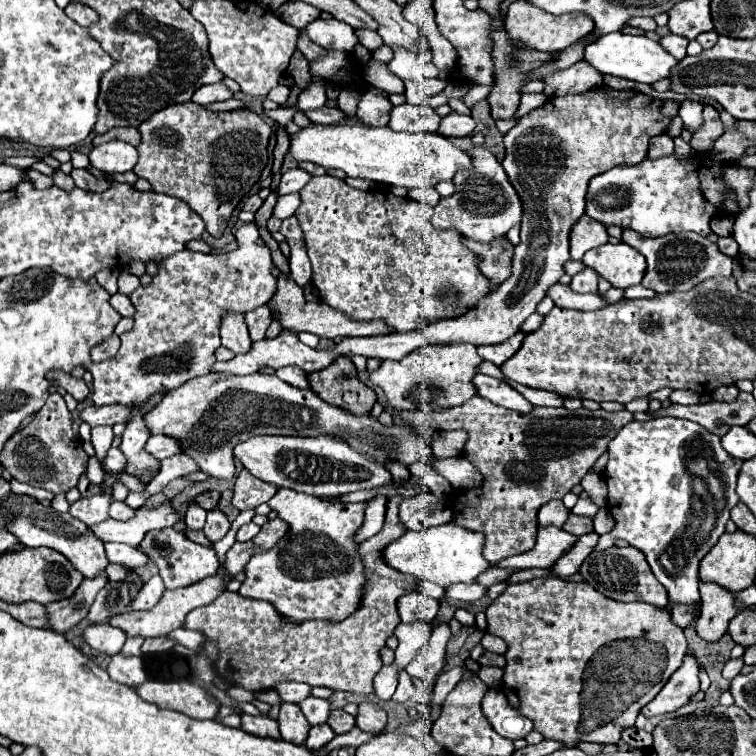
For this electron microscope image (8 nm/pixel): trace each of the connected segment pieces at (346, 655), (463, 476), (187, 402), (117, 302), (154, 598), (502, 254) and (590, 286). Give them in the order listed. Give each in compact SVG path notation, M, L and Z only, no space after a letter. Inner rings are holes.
M394 495L388 499L386 523L378 535L360 543L358 555L364 565L366 583L362 589L358 609L342 621L288 621L278 613L272 603L262 599L250 599L240 593L224 591L214 603L204 605L188 613L184 627L198 631L206 641L216 643L218 657L214 661L216 673L234 687L248 691L266 691L276 683L302 681L312 687L332 687L336 691L372 693L372 679L382 667L380 651L386 647L386 639L400 623L396 601L404 593L416 589L416 579L400 575L390 567L384 567L380 559L380 547L398 539L406 529L398 521L398 507L406 497Z
M450 457L450 459L436 459L434 471L442 475L454 489L468 489L480 485L480 473L464 459L464 457Z
M252 373L244 377L236 375L202 375L186 381L182 387L170 391L152 411L144 415L144 423L150 431L150 435L164 433L172 439L176 439L182 445L182 453L192 457L198 465L198 471L206 473L208 477L216 479L232 479L236 475L236 459L234 459L234 447L242 441L246 441L250 435L300 435L300 437L310 437L310 435L324 435L332 433L356 447L356 451L368 453L372 459L386 463L388 459L398 459L406 467L416 463L420 457L428 457L432 461L432 449L426 437L420 437L412 427L384 427L378 421L374 421L368 415L364 419L356 419L354 415L348 415L346 411L340 411L338 407L332 407L324 403L316 393L304 391L298 387L292 387L278 379L276 375L262 375L262 373Z
M116 293L116 295L112 295L110 303L112 303L112 307L114 307L122 317L134 317L134 309L136 309L136 307L132 305L132 301L130 301L126 295Z
M152 575L152 579L138 591L138 595L132 601L134 609L150 609L158 603L158 599L164 593L164 583L160 581L160 575Z
M464 239L464 243L468 243L468 249L482 255L480 257L482 259L482 271L486 275L490 275L492 283L500 285L510 275L510 259L514 255L514 249L508 243L508 239L494 239L488 245L472 243L470 239Z
M584 267L578 275L572 277L570 289L578 291L578 293L598 293L598 279L600 279L600 275L594 269Z

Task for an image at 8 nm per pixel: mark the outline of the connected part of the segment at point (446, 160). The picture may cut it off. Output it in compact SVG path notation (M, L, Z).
M310 123L290 135L290 151L288 151L298 163L308 161L322 165L324 169L342 169L348 177L362 177L376 183L388 183L396 187L428 187L436 185L440 181L452 181L458 167L468 167L470 159L468 155L452 145L446 137L438 133L400 133L392 131L390 127L366 127L366 125L322 125L322 123Z

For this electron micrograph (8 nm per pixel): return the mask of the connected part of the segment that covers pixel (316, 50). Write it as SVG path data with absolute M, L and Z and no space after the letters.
M300 33L300 39L298 39L298 49L306 55L308 61L316 61L318 57L322 57L326 51L322 47L318 47L316 43L312 43L304 33Z

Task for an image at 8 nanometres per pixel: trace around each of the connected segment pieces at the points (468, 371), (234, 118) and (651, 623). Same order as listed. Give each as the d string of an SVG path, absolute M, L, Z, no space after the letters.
M468 343L420 347L420 351L412 351L412 355L400 361L382 361L378 369L370 371L370 381L384 391L388 405L398 411L436 411L466 403L476 395L472 375L476 375L476 365L480 363L482 359L476 355L476 347Z
M188 101L166 107L164 111L152 115L152 119L140 125L140 133L142 133L142 143L136 147L140 159L134 167L134 173L146 179L154 187L154 191L184 199L196 213L200 213L200 217L206 223L206 231L214 237L220 237L230 223L234 209L258 183L260 173L268 163L266 147L272 127L260 115L248 109L214 113L198 103Z
M544 577L544 579L526 581L526 583L520 583L520 585L508 585L506 591L498 599L494 599L490 603L490 607L486 609L486 617L488 617L486 631L492 633L492 635L502 637L506 641L506 645L508 645L508 651L504 653L506 665L504 665L504 677L502 677L502 691L504 691L508 703L510 703L510 707L514 707L520 715L528 717L534 723L534 731L542 733L544 739L554 739L554 741L562 743L564 747L578 747L578 743L582 743L582 741L618 743L622 729L634 725L634 721L636 721L638 713L642 711L642 707L648 701L652 701L652 697L664 687L664 683L680 667L684 655L688 653L684 633L670 617L672 607L674 607L674 603L670 603L668 607L654 607L654 605L648 605L644 601L620 603L620 601L604 597L602 593L598 593L588 583L572 583L572 581L558 579L558 577Z

